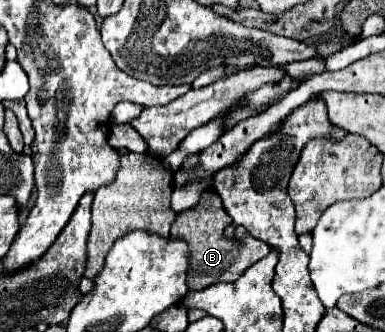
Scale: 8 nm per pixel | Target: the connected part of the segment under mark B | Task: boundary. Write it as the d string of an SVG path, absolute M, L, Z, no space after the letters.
M209 189L207 193L203 193L203 197L199 199L195 207L179 213L175 225L171 225L171 237L175 239L181 237L189 245L191 261L189 261L189 271L187 271L187 285L191 291L205 289L219 281L237 281L245 269L249 269L253 263L257 263L261 257L265 257L271 251L269 245L249 235L247 229L243 227L235 227L235 235L237 239L241 239L241 247L225 239L223 229L231 223L233 219L225 211L219 195L213 189Z

